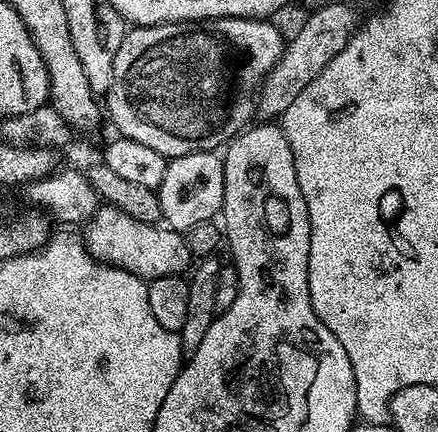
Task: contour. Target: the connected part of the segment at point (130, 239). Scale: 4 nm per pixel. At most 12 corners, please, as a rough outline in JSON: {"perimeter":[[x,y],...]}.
{"perimeter":[[100,206],[89,254],[144,281],[183,275],[186,238]]}

